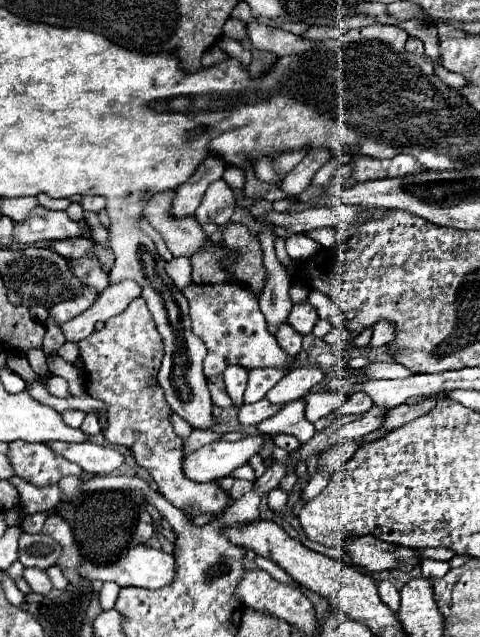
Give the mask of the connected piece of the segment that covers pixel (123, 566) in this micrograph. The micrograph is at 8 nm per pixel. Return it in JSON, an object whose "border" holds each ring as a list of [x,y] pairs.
{"border":[[[133,544],[121,558],[117,564],[111,566],[95,566],[87,560],[83,560],[81,566],[81,574],[87,580],[103,580],[103,582],[115,582],[119,586],[137,586],[137,588],[147,588],[147,590],[157,590],[163,588],[167,584],[171,584],[175,580],[175,558],[173,554],[165,554],[161,550],[149,548],[145,544]]]}

